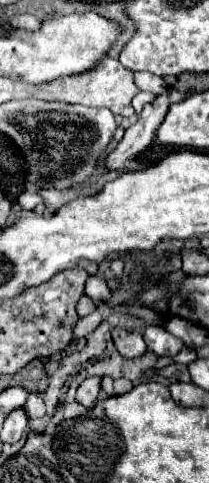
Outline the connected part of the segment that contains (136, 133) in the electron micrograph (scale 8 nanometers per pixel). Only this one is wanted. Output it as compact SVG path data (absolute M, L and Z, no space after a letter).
M168 88L164 94L156 96L154 102L146 104L142 114L138 116L138 120L126 130L124 138L118 142L116 150L112 150L106 160L104 160L104 168L106 170L122 170L126 160L136 158L144 148L150 146L158 126L162 124L170 104L184 100L186 94L178 92L174 88Z

